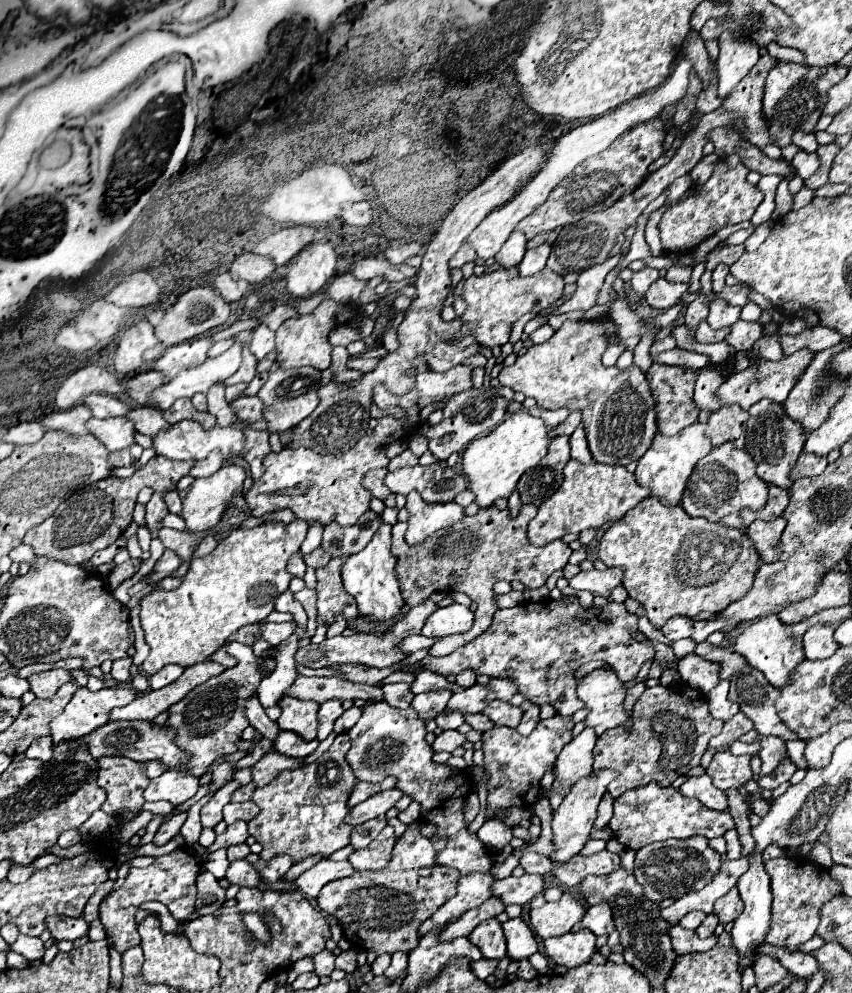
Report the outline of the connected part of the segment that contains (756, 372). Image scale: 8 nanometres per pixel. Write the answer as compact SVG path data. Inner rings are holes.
M803 348L803 350L797 350L797 352L791 354L791 356L781 358L779 362L767 362L767 360L757 362L755 366L749 366L749 368L745 368L745 370L737 372L735 376L731 374L731 376L717 388L717 398L719 398L721 406L739 404L743 410L749 410L755 402L759 402L759 400L763 400L763 398L769 398L769 400L781 404L781 402L785 402L787 394L789 394L791 388L795 386L799 372L803 372L803 370L809 366L811 358L813 358L813 352L807 350L807 348Z

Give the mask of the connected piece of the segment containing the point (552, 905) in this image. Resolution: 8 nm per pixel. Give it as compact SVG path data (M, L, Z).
M563 892L557 902L547 902L531 910L531 924L535 934L551 938L569 932L585 914L585 904L571 892Z

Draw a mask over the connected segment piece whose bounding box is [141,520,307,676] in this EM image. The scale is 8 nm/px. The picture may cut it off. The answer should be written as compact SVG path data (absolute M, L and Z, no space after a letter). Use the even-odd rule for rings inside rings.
M305 520L233 530L209 556L191 562L191 568L177 590L159 590L143 596L141 626L151 650L141 664L141 670L147 676L153 676L165 664L179 664L183 668L193 666L225 646L229 636L239 628L265 620L273 612L275 598L287 590L293 578L285 566L299 550L305 534Z

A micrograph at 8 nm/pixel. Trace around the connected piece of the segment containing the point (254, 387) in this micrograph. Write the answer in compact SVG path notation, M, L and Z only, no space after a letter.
M269 371L257 374L243 392L243 396L255 396L269 377Z

